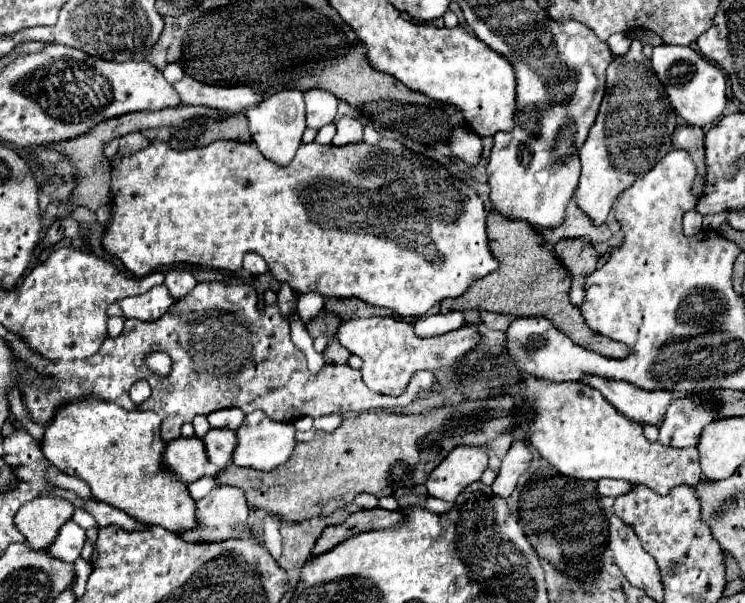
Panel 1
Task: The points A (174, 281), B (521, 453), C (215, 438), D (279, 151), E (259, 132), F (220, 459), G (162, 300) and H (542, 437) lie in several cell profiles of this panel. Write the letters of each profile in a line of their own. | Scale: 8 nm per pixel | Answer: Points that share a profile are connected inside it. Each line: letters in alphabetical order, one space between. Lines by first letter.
A
B
C F
D E
G
H

